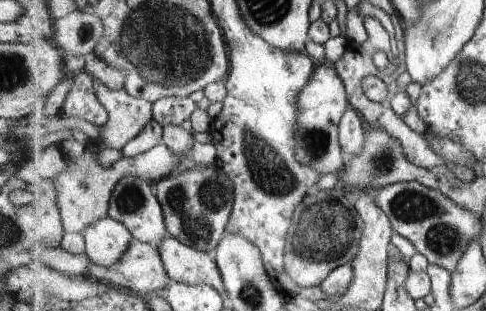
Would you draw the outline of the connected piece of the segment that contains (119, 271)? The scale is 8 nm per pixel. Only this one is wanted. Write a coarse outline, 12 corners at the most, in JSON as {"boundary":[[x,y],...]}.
{"boundary":[[136,239],[90,278],[138,294],[171,282],[159,247]]}

